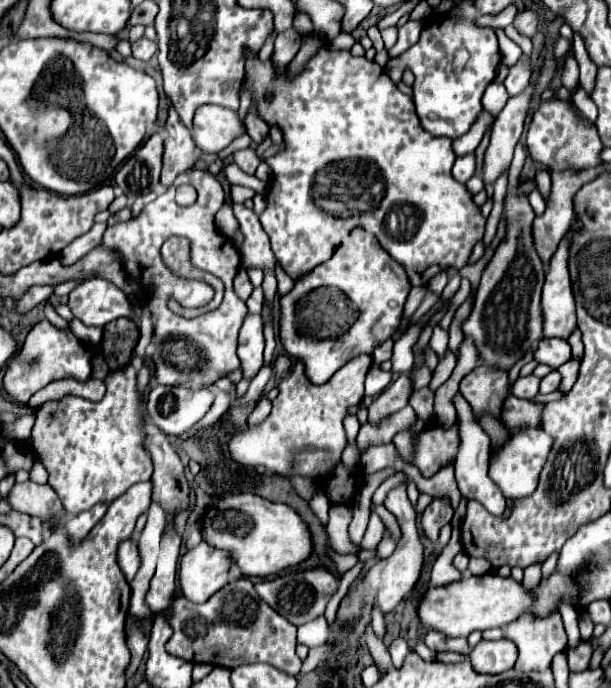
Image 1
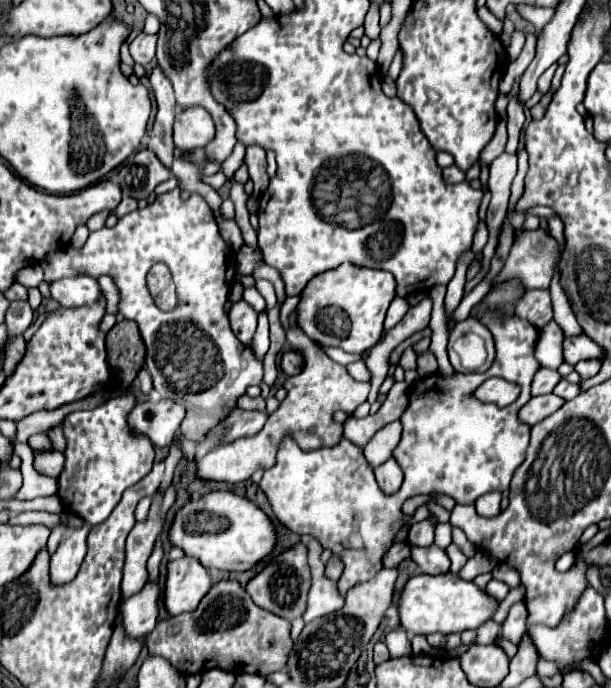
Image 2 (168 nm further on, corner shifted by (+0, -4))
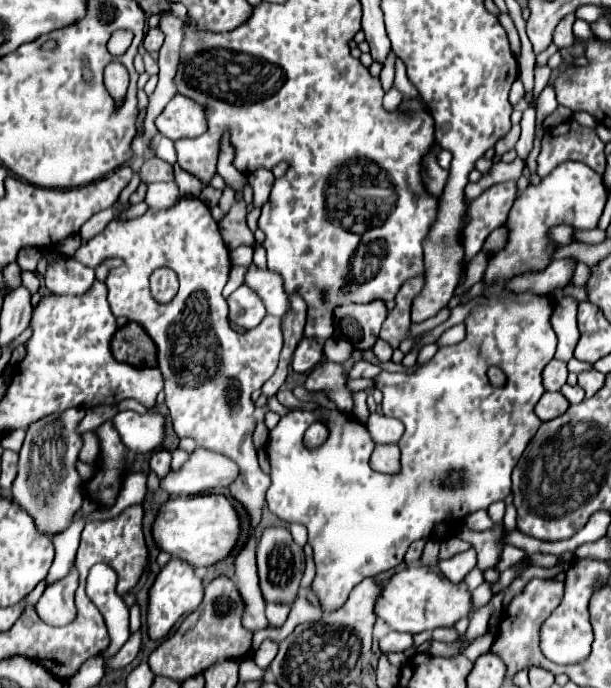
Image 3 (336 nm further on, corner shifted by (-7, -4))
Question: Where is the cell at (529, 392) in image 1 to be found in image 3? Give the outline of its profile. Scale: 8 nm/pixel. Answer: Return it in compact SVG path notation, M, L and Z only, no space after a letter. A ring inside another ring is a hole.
M551 360L545 370L543 370L543 386L547 392L557 392L561 390L567 382L567 362L561 360Z

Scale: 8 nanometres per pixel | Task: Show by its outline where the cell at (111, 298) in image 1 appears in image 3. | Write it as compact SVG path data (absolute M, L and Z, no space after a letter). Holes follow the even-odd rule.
M63 258L47 264L43 280L53 294L83 294L93 284L95 272L75 258Z

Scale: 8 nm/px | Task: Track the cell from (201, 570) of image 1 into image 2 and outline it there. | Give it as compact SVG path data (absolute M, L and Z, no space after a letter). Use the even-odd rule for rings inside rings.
M184 556L168 564L166 608L172 616L194 612L200 600L212 588L212 578L198 558Z

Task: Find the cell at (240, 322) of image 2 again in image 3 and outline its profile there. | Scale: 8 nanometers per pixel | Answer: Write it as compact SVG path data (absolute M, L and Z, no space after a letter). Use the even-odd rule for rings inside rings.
M245 284L227 298L227 306L229 306L229 320L235 326L257 326L267 314L259 294Z

